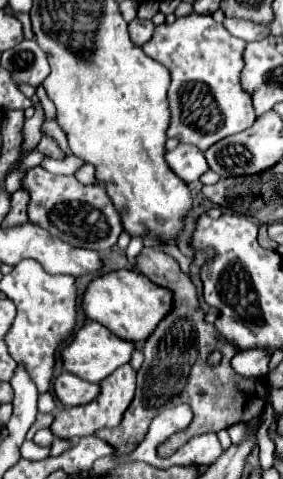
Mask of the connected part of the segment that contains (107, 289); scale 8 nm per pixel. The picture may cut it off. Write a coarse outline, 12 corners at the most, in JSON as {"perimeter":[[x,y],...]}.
{"perimeter":[[137,270],[97,276],[89,320],[143,342],[173,310],[173,292]]}

